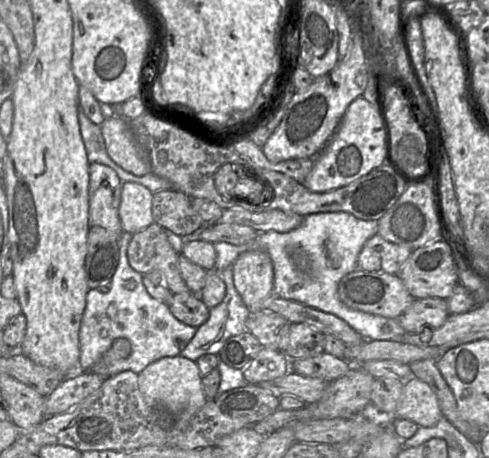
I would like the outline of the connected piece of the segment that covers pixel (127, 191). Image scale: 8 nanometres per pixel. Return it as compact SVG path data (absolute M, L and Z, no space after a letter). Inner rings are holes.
M135 182L122 185L119 218L123 232L135 234L154 222L152 213L153 193Z

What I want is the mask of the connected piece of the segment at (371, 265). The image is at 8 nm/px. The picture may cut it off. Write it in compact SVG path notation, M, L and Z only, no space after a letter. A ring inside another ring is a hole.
M376 234L366 241L358 255L358 269L398 274L412 249L394 244Z

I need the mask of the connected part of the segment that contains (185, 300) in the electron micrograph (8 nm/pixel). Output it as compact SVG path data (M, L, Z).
M193 293L174 294L168 303L172 314L181 322L198 328L210 315L210 308Z

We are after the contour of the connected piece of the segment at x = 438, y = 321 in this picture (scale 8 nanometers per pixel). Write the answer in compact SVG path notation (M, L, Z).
M433 297L414 299L397 319L406 332L421 333L425 329L441 327L449 315L447 300Z

